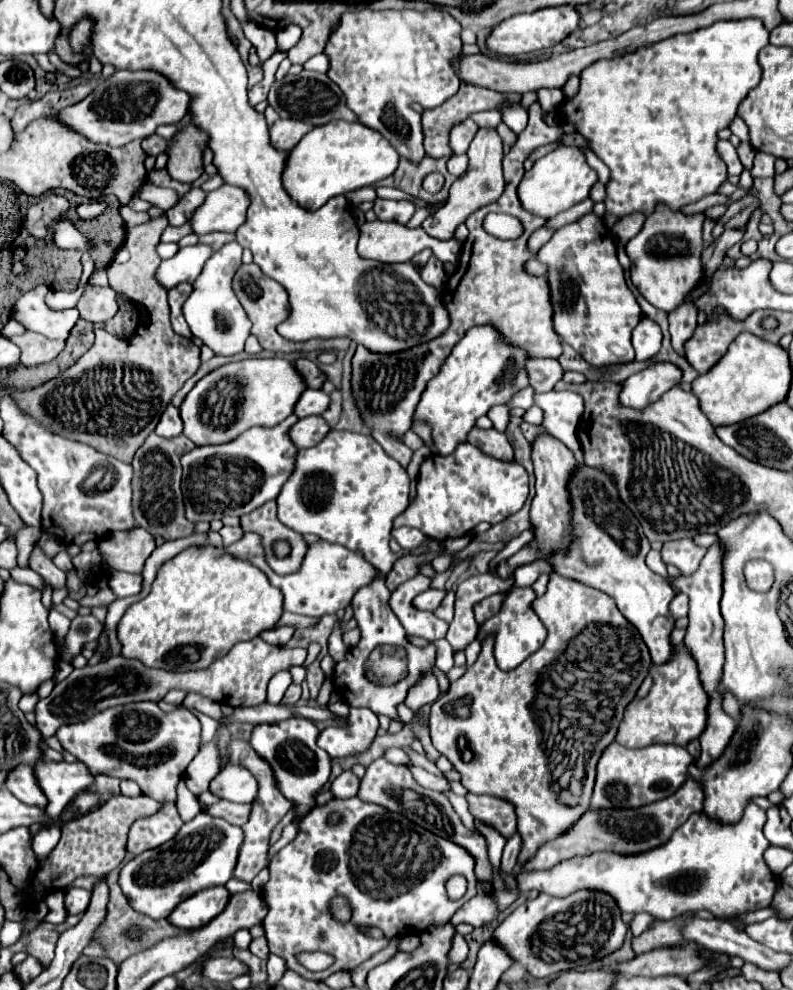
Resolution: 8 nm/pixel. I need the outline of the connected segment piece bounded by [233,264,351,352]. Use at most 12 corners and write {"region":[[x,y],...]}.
{"region":[[241,264],[233,292],[259,344],[271,352],[347,350],[347,338],[291,342],[287,290],[257,264]]}

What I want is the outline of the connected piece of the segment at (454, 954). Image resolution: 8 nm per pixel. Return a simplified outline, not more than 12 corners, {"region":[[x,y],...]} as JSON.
{"region":[[453,936],[449,962],[461,964],[467,958],[465,938]]}

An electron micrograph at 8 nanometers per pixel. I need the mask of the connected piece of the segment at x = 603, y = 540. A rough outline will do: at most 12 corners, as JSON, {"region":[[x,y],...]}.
{"region":[[577,464],[557,574],[613,596],[667,662],[675,592],[611,476]]}

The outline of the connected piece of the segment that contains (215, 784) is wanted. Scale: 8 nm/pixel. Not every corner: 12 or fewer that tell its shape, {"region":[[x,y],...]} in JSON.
{"region":[[227,764],[209,792],[229,802],[253,802],[257,780]]}

